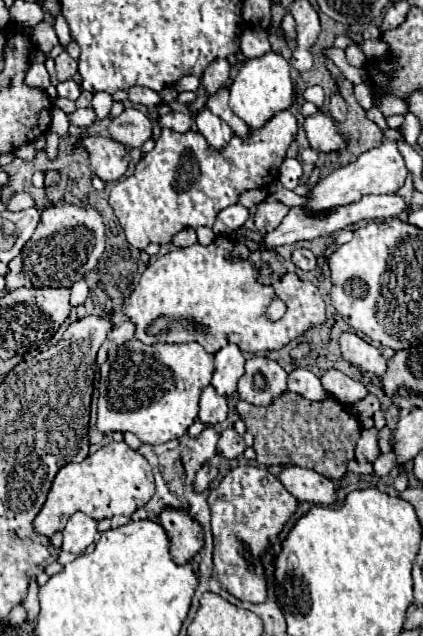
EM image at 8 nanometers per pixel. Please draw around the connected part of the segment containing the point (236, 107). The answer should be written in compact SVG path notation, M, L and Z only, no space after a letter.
M274 51L248 59L230 85L230 107L252 129L262 127L274 113L288 109L292 101L294 85L290 79L290 63Z

